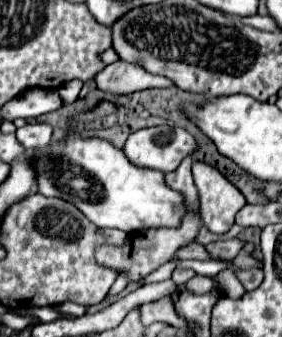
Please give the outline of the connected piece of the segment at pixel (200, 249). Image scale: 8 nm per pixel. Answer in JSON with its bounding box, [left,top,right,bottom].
[177,241,209,259]

